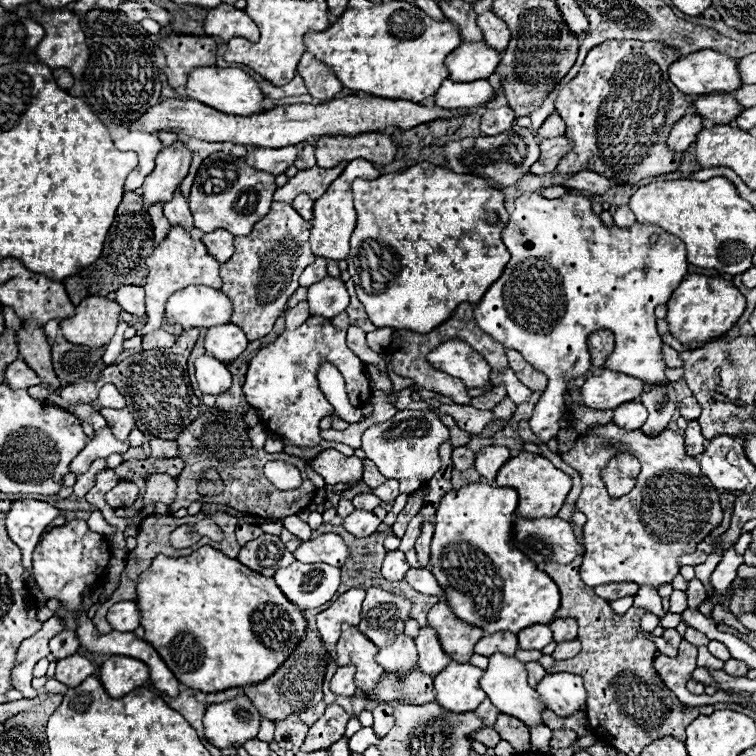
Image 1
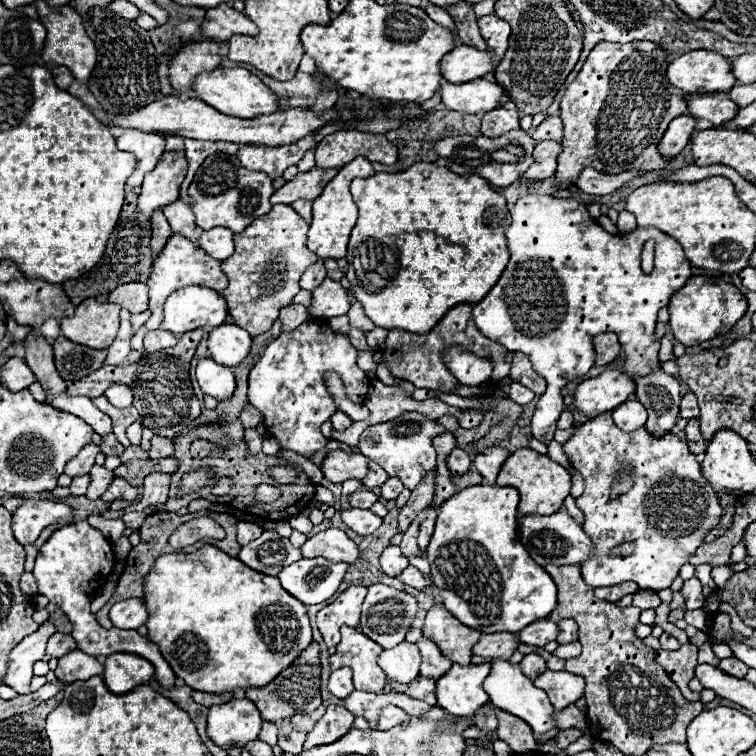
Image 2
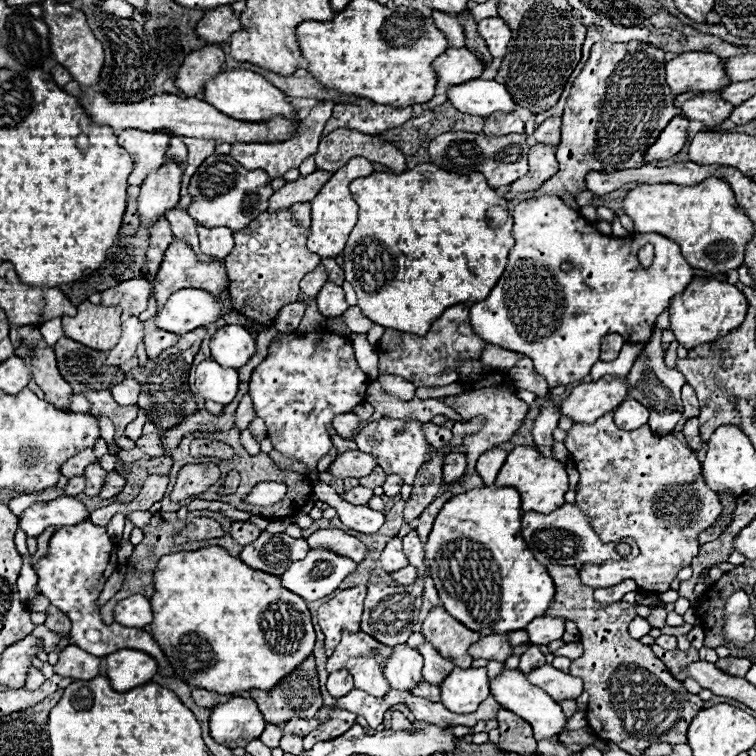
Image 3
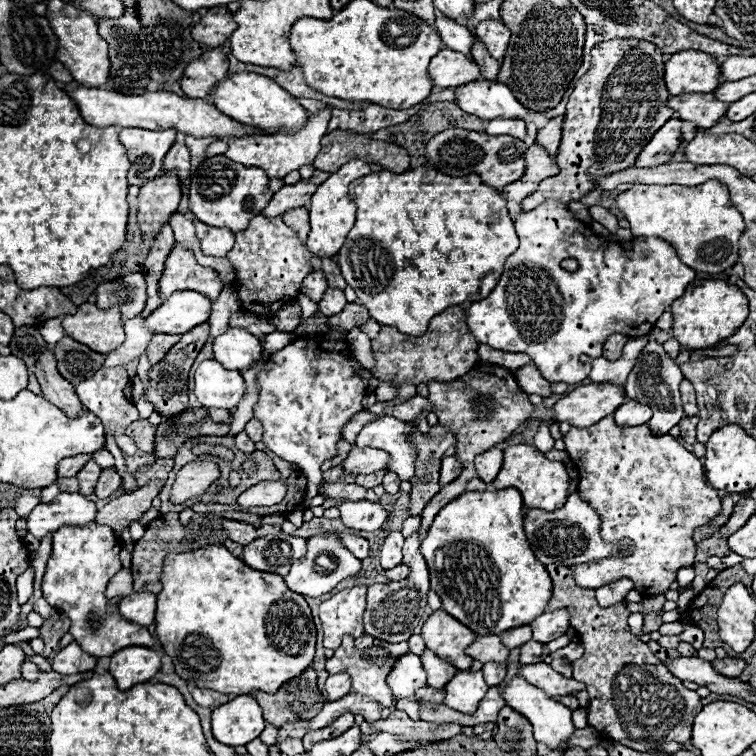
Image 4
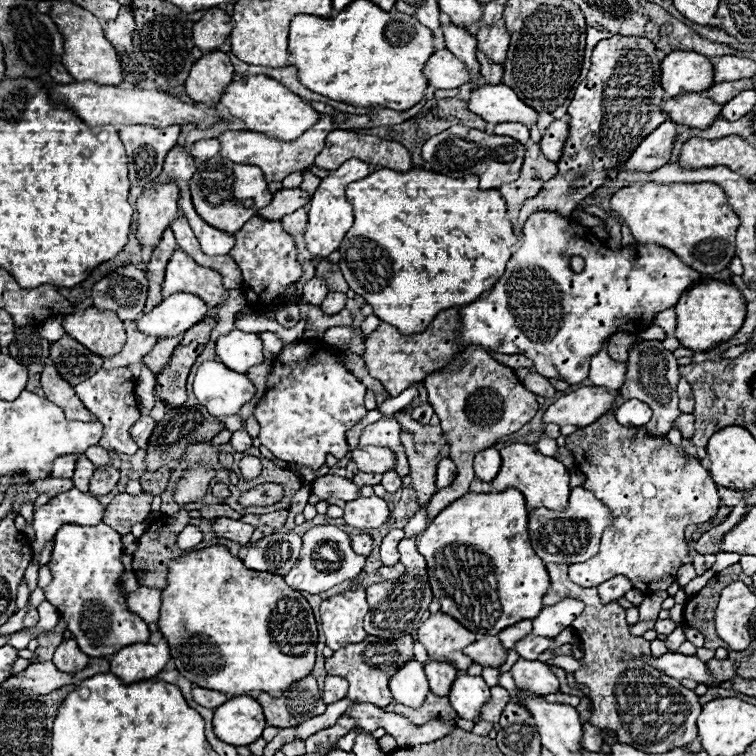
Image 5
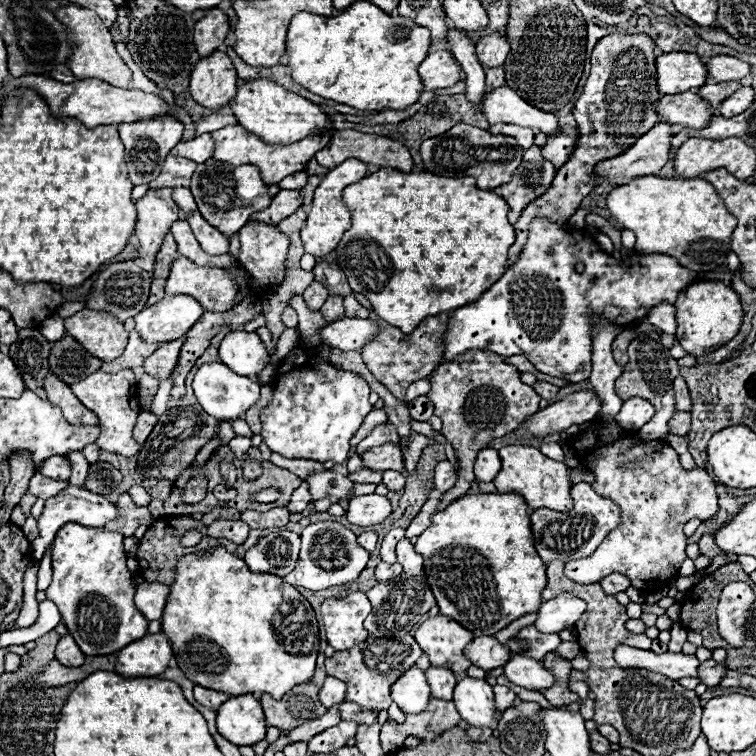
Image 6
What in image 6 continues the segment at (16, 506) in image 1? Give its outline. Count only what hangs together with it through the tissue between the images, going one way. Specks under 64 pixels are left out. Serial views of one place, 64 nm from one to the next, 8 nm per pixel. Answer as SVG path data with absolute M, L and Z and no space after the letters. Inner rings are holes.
M68 486L68 488L62 490L58 496L46 500L44 510L42 510L40 518L38 518L38 530L40 530L40 534L38 534L36 540L32 540L32 556L34 556L36 560L40 560L42 554L44 554L44 550L52 544L56 532L58 532L64 524L68 524L68 522L76 522L76 524L100 528L100 526L104 526L110 518L116 518L116 506L110 504L102 494L92 494L92 492L84 490L84 488Z

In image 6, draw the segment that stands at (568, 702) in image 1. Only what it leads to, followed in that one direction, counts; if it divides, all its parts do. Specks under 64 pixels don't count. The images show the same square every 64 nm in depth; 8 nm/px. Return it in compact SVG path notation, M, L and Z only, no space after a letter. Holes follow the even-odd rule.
M514 656L506 668L504 674L508 676L508 680L520 688L526 690L538 690L544 692L550 686L554 686L554 676L544 668L544 664L540 660L534 658L524 658L524 656Z

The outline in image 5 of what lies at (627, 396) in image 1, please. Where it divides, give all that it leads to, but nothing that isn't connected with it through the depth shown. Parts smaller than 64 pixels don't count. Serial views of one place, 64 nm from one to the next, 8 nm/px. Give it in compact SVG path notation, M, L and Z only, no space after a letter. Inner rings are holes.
M582 386L572 394L558 398L544 414L544 424L558 424L558 426L590 426L600 416L612 410L618 400L618 392L598 388L598 386Z

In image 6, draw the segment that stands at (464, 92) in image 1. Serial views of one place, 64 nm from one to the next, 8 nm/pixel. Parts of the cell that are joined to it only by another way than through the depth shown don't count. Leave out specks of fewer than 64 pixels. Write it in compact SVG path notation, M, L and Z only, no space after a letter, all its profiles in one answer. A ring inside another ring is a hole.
M500 86L496 90L486 92L478 110L486 116L490 124L518 124L544 134L552 134L558 130L558 118L554 114L530 106L508 86Z

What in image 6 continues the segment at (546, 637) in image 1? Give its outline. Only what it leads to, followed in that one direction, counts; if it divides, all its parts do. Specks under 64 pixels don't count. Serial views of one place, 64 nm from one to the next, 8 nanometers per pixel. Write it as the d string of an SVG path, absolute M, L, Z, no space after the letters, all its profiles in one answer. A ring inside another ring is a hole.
M560 594L554 600L548 600L540 606L534 626L544 634L558 634L560 630L572 628L574 622L584 614L586 602L572 596Z

